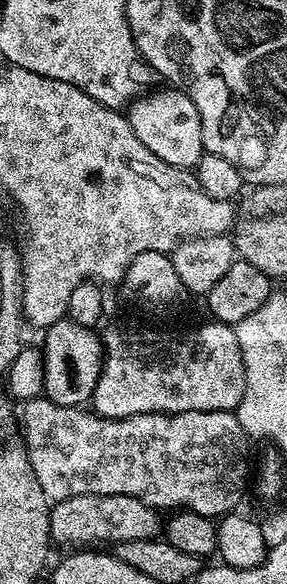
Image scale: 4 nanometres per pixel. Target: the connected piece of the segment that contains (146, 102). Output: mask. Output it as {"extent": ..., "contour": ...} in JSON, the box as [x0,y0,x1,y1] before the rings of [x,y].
{"extent":[126,90,205,170],"contour":[[[166,90],[170,91],[149,92],[134,99],[129,104],[126,116],[136,137],[139,137],[156,157],[182,170],[189,170],[197,166],[205,150],[199,110],[184,91]]]}

